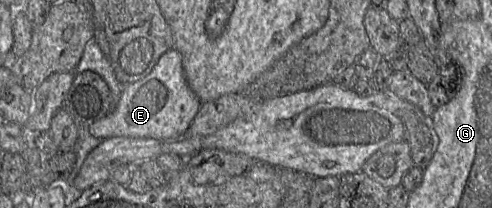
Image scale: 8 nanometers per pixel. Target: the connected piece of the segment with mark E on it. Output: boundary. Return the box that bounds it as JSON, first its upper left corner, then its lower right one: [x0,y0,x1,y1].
[86,47,201,140]

